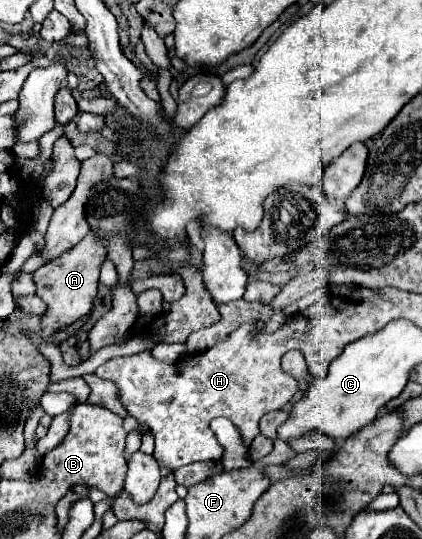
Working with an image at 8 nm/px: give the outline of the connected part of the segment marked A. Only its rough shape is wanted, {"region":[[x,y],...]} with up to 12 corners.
{"region":[[91,231],[33,273],[43,335],[91,311],[105,241]]}

